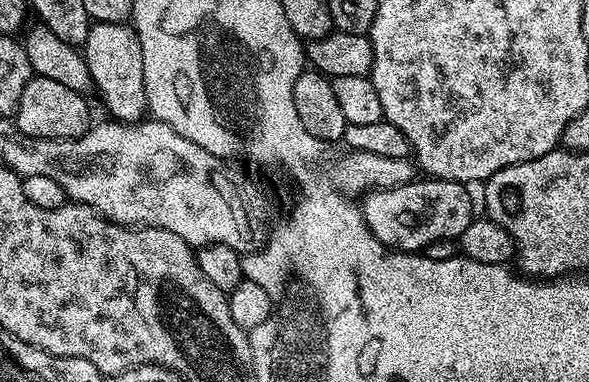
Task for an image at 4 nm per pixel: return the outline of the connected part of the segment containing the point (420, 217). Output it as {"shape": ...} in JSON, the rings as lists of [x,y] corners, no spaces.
{"shape":[[[426,177],[425,182],[414,180],[402,186],[392,186],[386,190],[371,190],[364,195],[359,209],[365,218],[370,232],[390,250],[403,250],[406,252],[421,252],[435,240],[460,239],[461,233],[471,224],[475,217],[473,211],[473,198],[468,194],[466,187],[460,182],[448,182],[442,178]]]}

